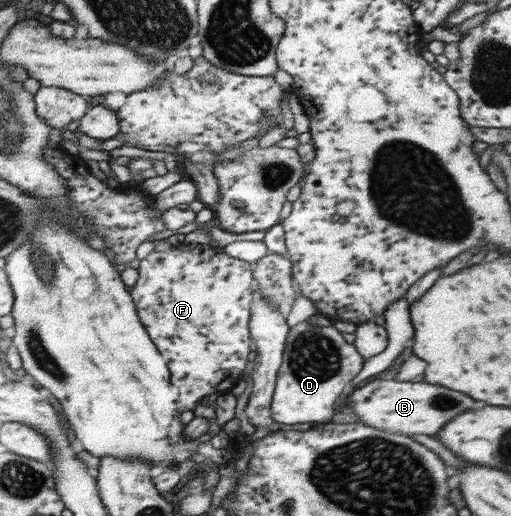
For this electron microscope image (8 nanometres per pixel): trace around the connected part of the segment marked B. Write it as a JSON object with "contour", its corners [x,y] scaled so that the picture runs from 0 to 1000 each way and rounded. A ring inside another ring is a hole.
{"contour":[[[734,736],[703,756],[691,760],[679,787],[703,806],[703,814],[718,826],[734,826],[742,833],[757,833],[769,841],[851,841],[859,837],[879,814],[890,806],[922,795],[941,791],[933,775],[906,760],[890,760],[855,744],[836,740],[781,740],[781,736]],[[699,767],[699,787],[695,787]]]}

